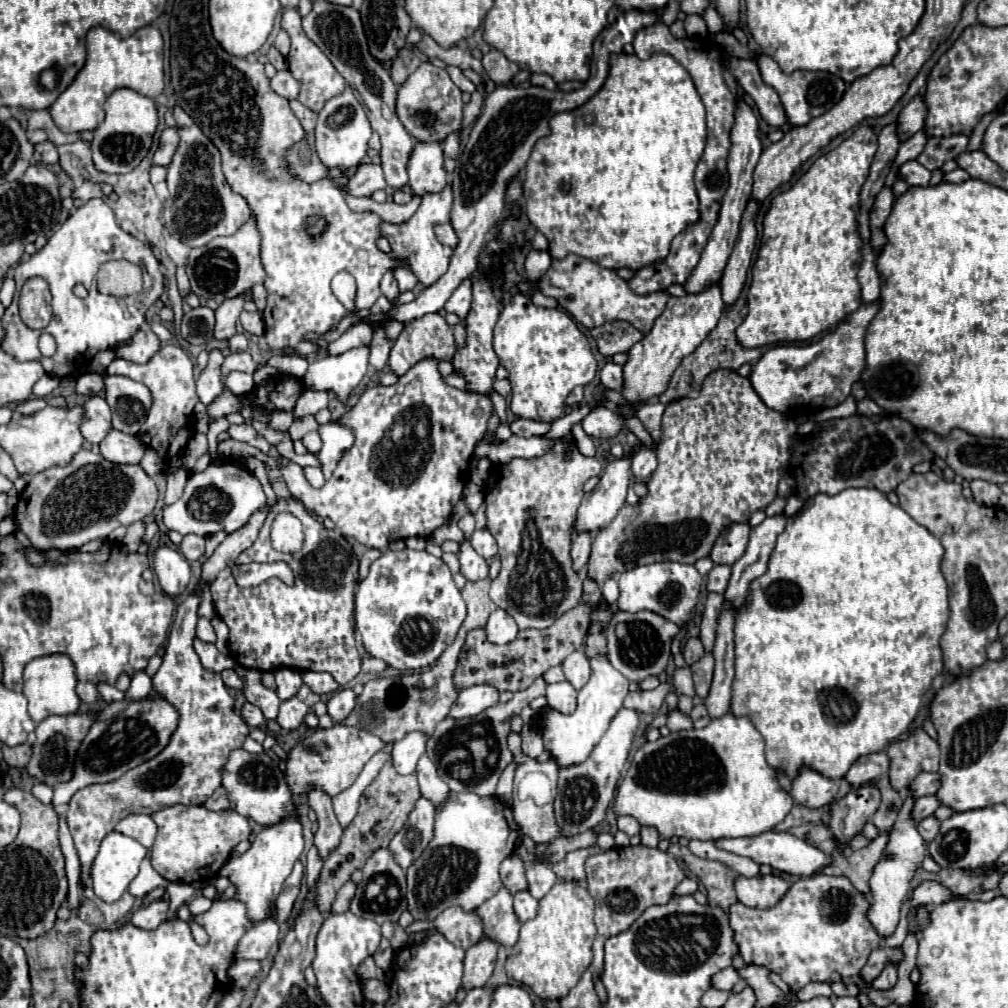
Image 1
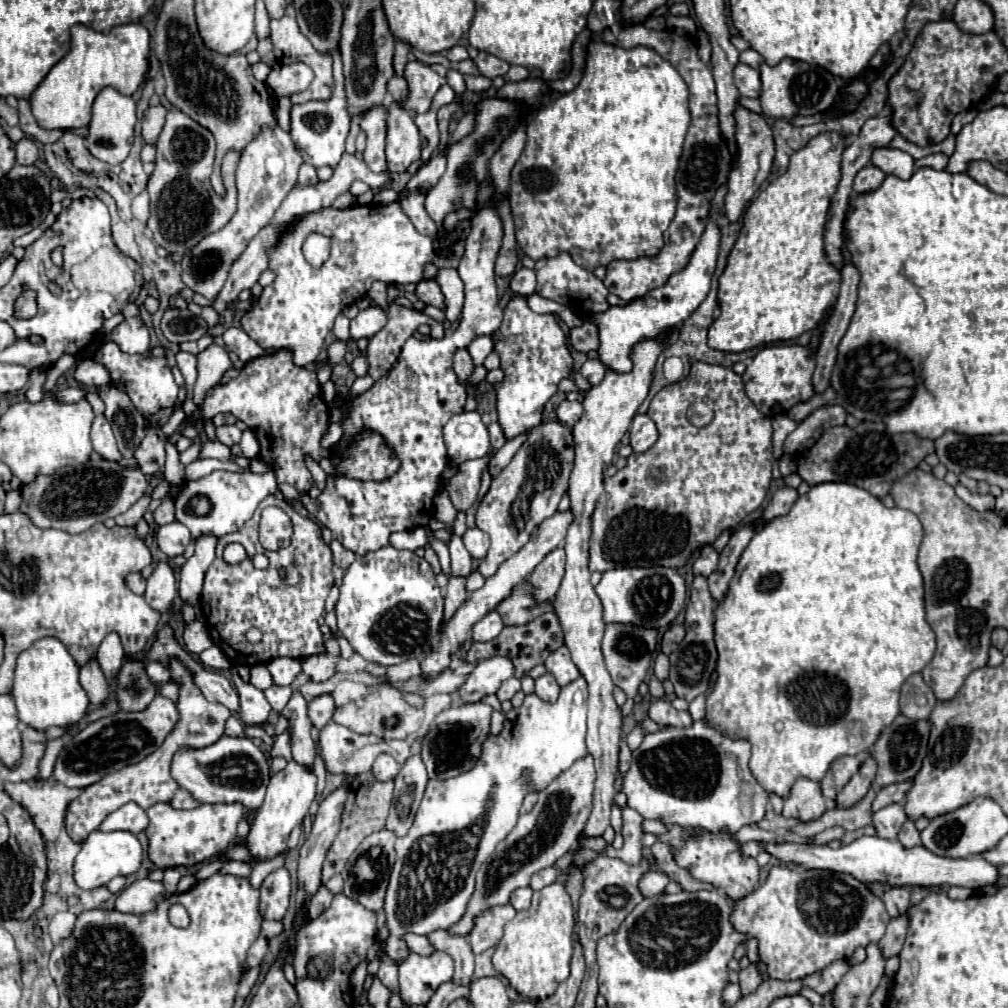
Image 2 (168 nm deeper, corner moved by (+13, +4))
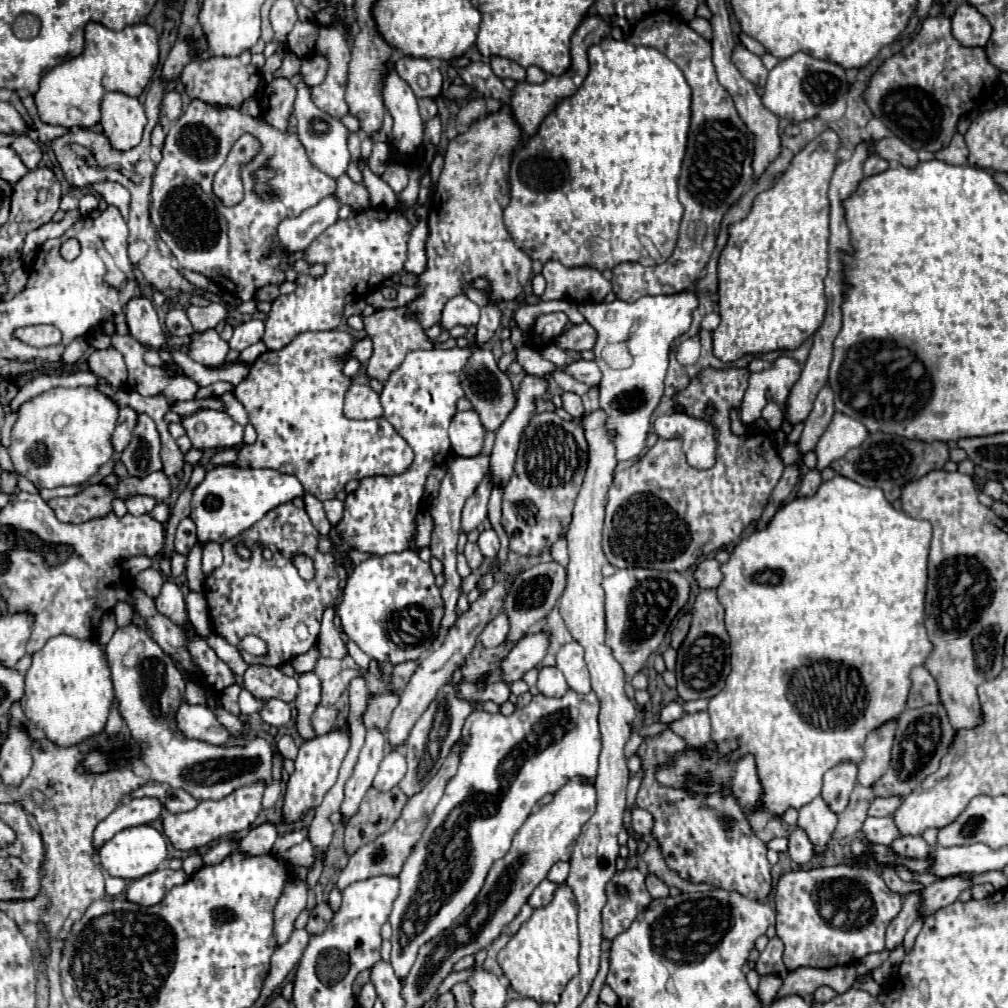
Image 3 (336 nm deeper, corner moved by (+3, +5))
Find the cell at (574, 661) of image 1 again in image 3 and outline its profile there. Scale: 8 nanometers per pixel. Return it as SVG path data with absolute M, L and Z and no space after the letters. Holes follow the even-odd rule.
M568 642L558 650L556 668L566 676L566 682L574 692L590 692L590 674L584 662L584 650L578 642Z

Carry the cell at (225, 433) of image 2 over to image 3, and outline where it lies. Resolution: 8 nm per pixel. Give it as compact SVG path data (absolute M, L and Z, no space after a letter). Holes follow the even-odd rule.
M200 410L190 418L182 418L194 448L234 448L242 444L244 426L236 424L226 412Z

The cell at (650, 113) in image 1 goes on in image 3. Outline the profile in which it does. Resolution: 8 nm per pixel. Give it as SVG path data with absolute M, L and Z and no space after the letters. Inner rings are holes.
M606 36L598 44L592 44L588 48L588 60L590 60L590 72L580 86L580 90L572 98L564 98L540 124L538 134L512 156L510 166L510 204L504 210L504 224L508 232L512 234L516 246L524 250L532 260L548 262L558 260L564 266L592 266L596 270L614 268L622 262L638 262L642 266L656 266L670 258L676 238L678 238L678 224L682 218L682 204L678 200L678 176L682 158L686 152L686 140L688 140L688 128L690 128L690 104L692 104L692 88L688 86L682 70L660 50L646 48L646 46L632 46L628 42L618 42L612 36Z

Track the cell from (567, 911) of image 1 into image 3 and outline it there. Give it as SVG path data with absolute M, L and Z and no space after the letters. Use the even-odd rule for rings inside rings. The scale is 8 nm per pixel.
M560 884L554 892L554 898L550 904L536 908L530 916L530 920L526 920L520 930L510 938L510 942L498 952L498 964L504 970L504 976L510 980L510 986L526 998L534 998L536 1002L544 1004L544 1002L558 1002L560 994L564 992L566 984L576 976L579 972L578 953L579 953L579 937L578 926L576 926L576 914L578 914L578 906L576 906L576 898L572 894L572 890L566 884Z

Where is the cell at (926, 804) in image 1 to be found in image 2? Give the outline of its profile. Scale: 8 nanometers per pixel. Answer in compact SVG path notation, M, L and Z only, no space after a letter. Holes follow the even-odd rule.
M888 805L888 807L874 813L872 827L876 829L876 835L880 839L894 839L906 819L908 817L906 817L902 805Z

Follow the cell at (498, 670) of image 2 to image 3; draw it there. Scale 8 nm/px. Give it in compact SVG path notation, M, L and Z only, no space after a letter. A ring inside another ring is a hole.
M544 634L524 636L500 662L502 682L510 684L514 680L520 680L530 668L538 666L546 656L546 646L548 646L548 636Z

